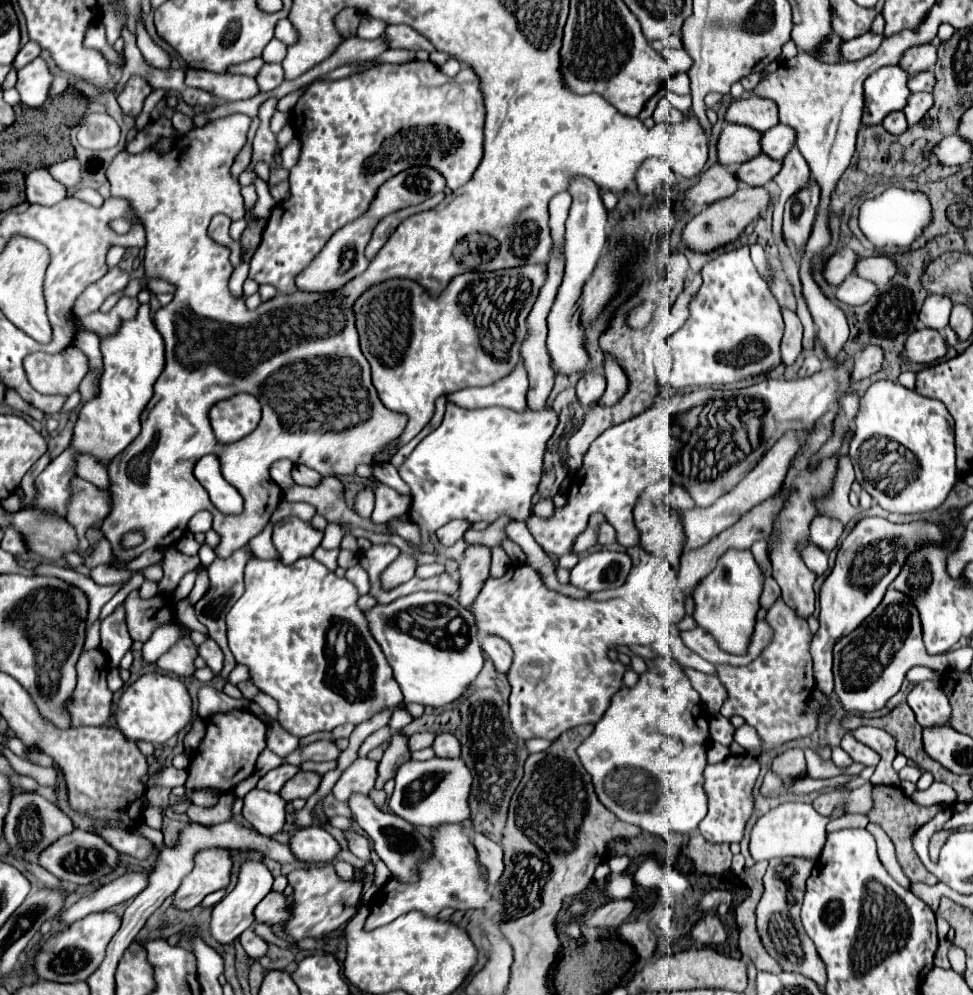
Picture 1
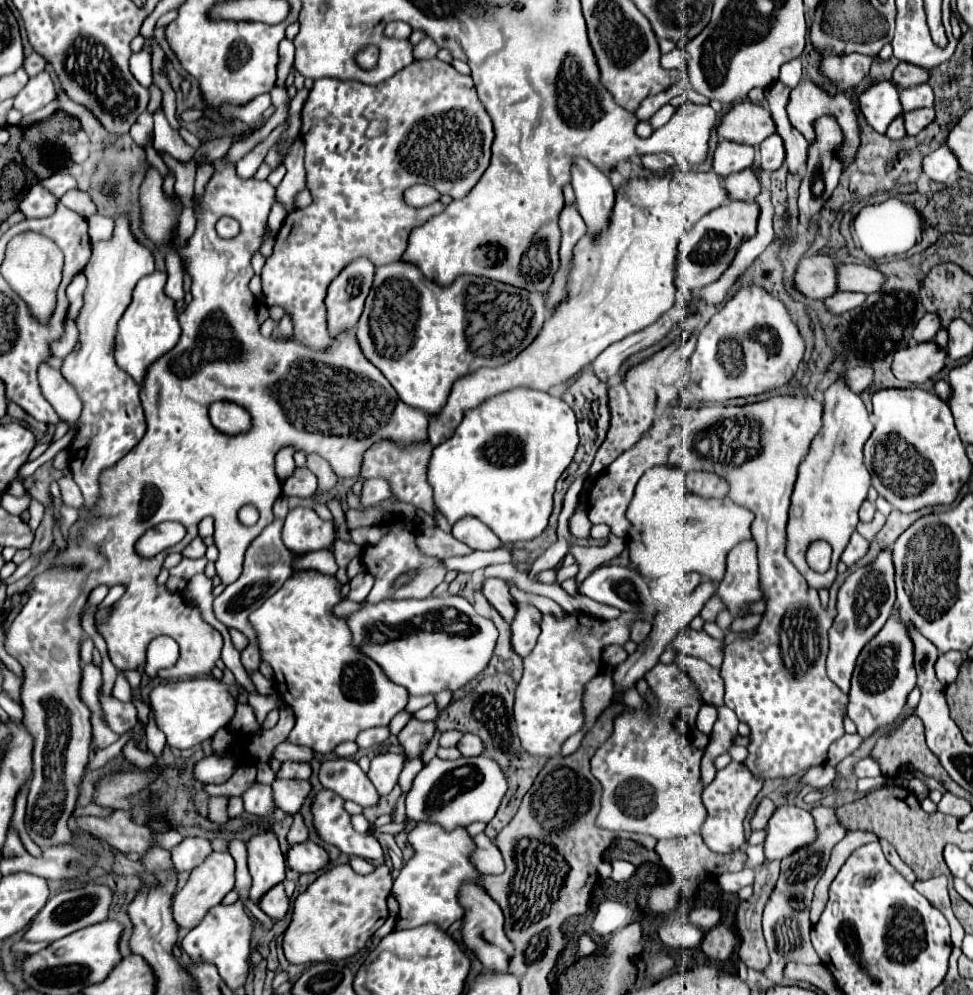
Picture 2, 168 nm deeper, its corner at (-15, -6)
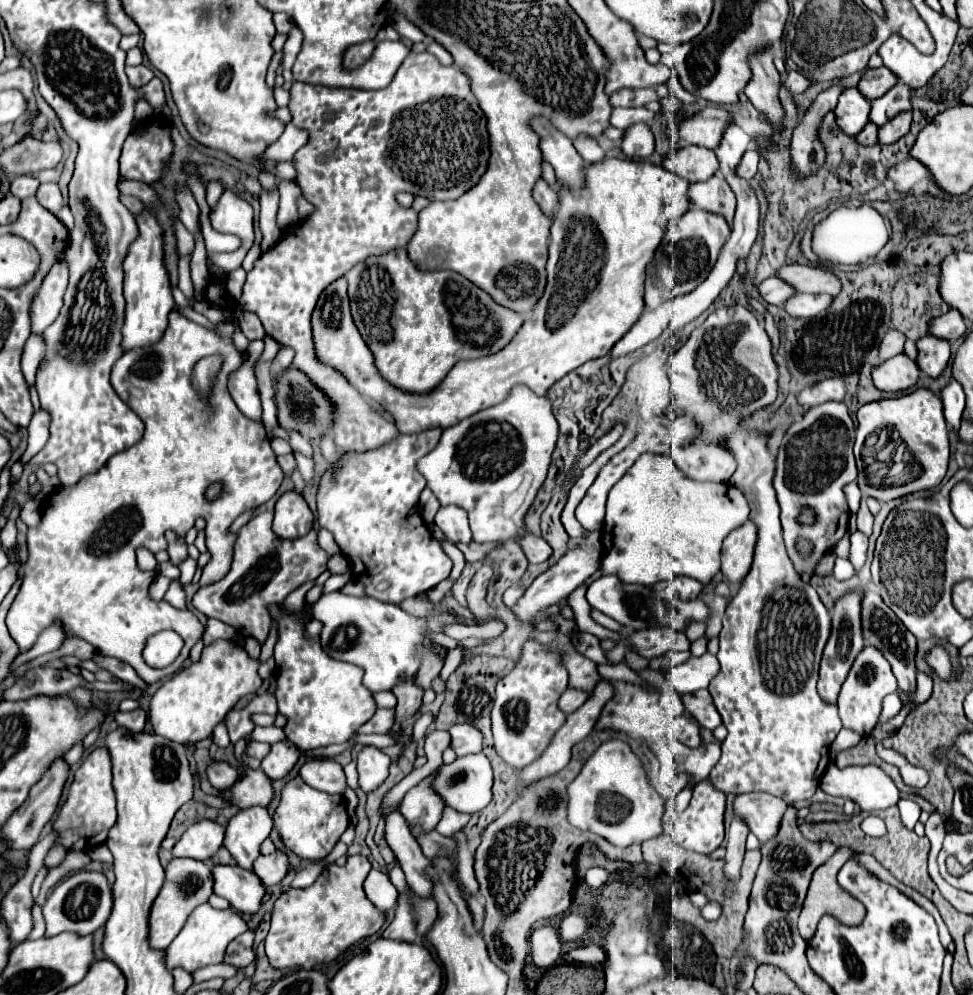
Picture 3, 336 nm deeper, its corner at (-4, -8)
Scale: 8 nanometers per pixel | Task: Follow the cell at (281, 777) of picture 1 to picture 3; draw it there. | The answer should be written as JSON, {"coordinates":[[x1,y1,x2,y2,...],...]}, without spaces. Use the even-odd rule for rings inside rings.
{"coordinates":[[278,742,278,744,272,744,272,750,262,760,260,768,264,770,264,774,268,778,282,780,294,768,294,764,298,762,298,756,300,756,300,750,294,744,290,744,290,742]]}

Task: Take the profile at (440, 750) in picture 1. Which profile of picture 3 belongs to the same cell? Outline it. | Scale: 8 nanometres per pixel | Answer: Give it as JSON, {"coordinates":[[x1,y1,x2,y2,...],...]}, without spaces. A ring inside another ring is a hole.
{"coordinates":[[456,724,450,728,452,736,452,750,458,756,478,754,482,750,482,734,476,732,472,724]]}

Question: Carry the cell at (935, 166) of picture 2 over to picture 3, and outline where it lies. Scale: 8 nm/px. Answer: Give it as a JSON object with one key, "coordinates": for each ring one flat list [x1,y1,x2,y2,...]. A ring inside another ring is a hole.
{"coordinates":[[908,158,894,168,890,168,888,178,896,184,896,190,903,193,912,192,915,196,925,194,928,185,931,183,931,175,924,164,916,158]]}

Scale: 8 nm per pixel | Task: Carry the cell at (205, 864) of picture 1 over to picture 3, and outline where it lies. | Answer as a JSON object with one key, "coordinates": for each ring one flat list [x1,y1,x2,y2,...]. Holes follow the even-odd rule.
{"coordinates":[[174,858,166,866,166,882,150,910,150,946,168,948,168,944,172,944,172,940,184,928,182,924,188,920,188,914,192,914,198,904,208,902,212,894,212,864,192,858]]}

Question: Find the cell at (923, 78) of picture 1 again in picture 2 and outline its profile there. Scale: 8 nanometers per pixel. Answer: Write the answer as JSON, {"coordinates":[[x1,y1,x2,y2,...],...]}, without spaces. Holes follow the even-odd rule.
{"coordinates":[[929,84,905,88,899,92,899,102,901,102,903,114,917,110,917,108,931,108,933,106,933,90]]}

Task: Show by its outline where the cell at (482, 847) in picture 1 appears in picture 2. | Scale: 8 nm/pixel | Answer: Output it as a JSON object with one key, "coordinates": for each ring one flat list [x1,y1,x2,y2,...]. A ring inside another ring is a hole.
{"coordinates":[[485,834,473,836,475,852,471,852,471,864,479,868,481,874,501,874,503,872,503,860,497,852,497,846,493,840,489,840]]}

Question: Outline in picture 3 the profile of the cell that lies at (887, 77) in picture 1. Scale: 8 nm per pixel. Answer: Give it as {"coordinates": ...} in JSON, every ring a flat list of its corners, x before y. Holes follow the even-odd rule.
{"coordinates":[[848,88,840,94,838,106,836,106,836,120,838,126,850,134,856,136,856,132,864,130,868,124,868,112,870,112,870,100,856,88]]}

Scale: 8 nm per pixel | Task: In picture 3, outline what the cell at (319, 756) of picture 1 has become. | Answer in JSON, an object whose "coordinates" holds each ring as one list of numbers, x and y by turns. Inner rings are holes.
{"coordinates":[[250,742,250,744,246,746,246,752,248,752,248,756,254,756,254,758,262,760,264,756,268,756,270,748,272,748,272,746,266,744,266,742]]}

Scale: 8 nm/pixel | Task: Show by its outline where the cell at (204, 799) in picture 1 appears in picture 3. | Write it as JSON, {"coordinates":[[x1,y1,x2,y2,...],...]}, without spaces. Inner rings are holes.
{"coordinates":[[200,904,184,924,184,930,174,938,174,942,166,950,166,966,172,970,174,966,182,966,188,972,196,972,198,968,220,964,226,956,228,944,244,934,248,924,234,910,216,910,210,904]]}

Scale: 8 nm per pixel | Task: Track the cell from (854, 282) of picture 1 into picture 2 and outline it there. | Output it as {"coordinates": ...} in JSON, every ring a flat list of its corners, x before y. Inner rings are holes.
{"coordinates":[[837,292,829,298,825,298,825,306,827,310,831,310,833,314,843,314,847,310,853,310,855,306,863,304,865,294,855,294,855,292]]}

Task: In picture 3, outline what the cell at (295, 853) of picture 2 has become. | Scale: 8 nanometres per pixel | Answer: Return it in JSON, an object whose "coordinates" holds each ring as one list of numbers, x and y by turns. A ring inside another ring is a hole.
{"coordinates":[[284,852,260,856,254,862,254,872,256,872,256,876,260,876,264,886,280,884,286,878,288,870,290,870,290,860,288,860,288,854,284,854]]}

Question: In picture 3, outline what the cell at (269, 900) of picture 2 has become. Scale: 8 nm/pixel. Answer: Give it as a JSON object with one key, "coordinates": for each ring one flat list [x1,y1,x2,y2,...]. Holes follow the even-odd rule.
{"coordinates":[[214,866,212,872,214,894,226,898,234,910,256,914,262,908,266,888,254,872,242,870,240,866]]}

